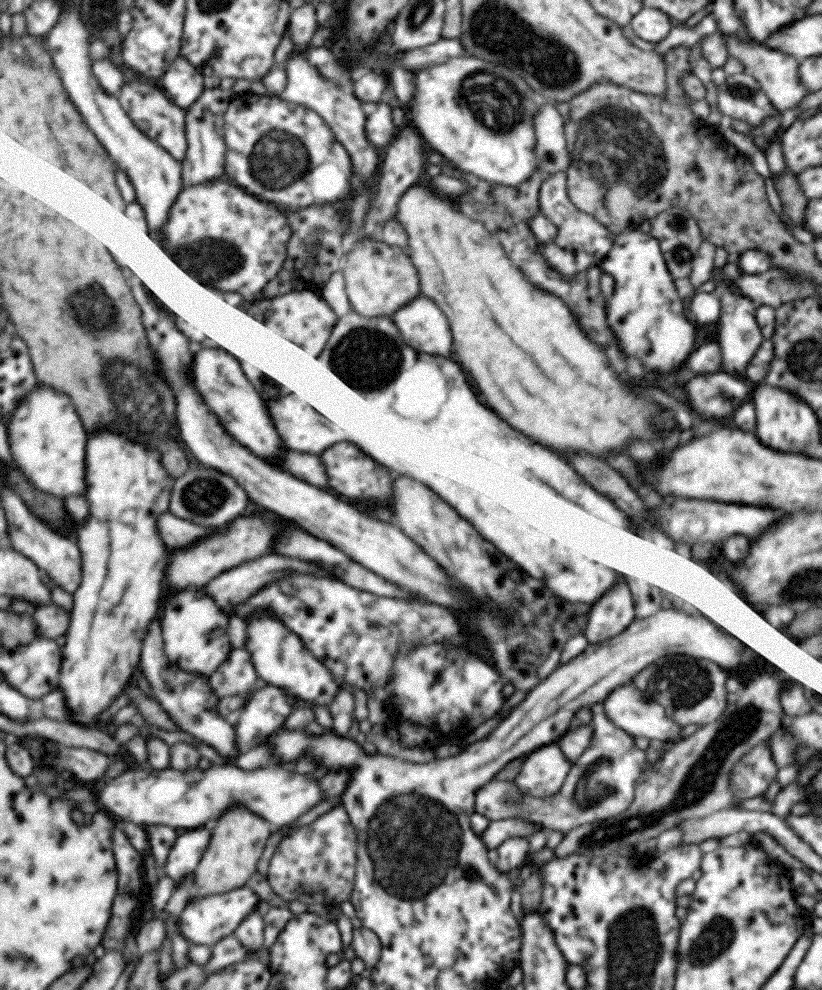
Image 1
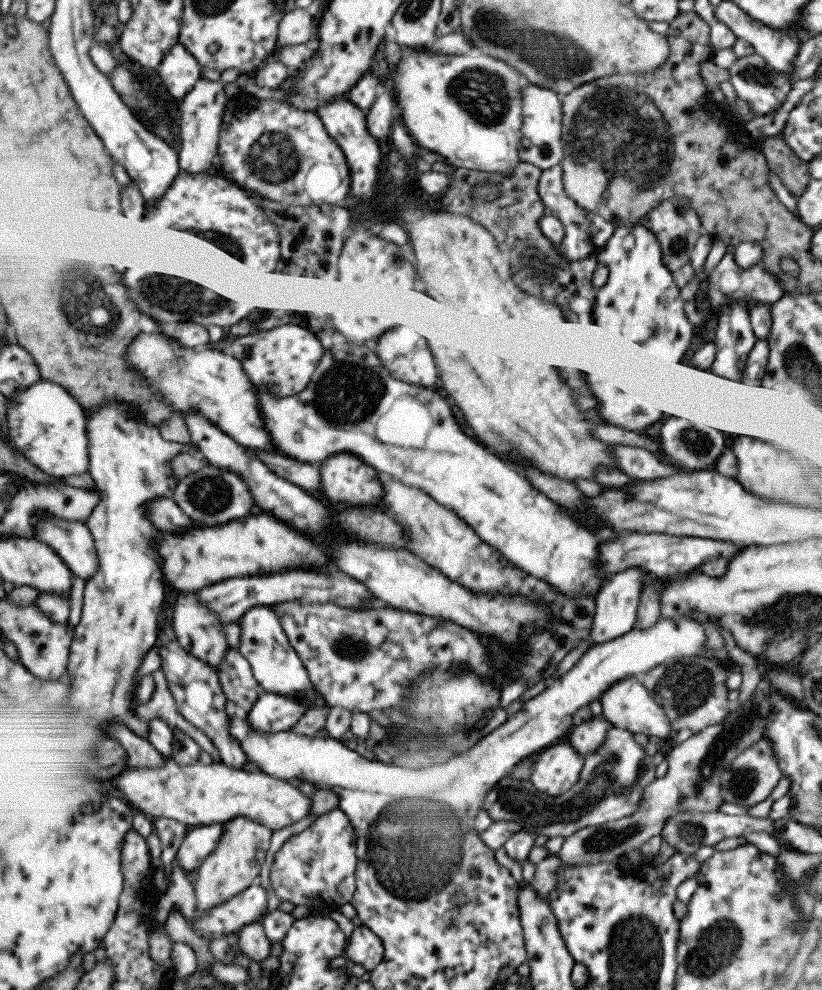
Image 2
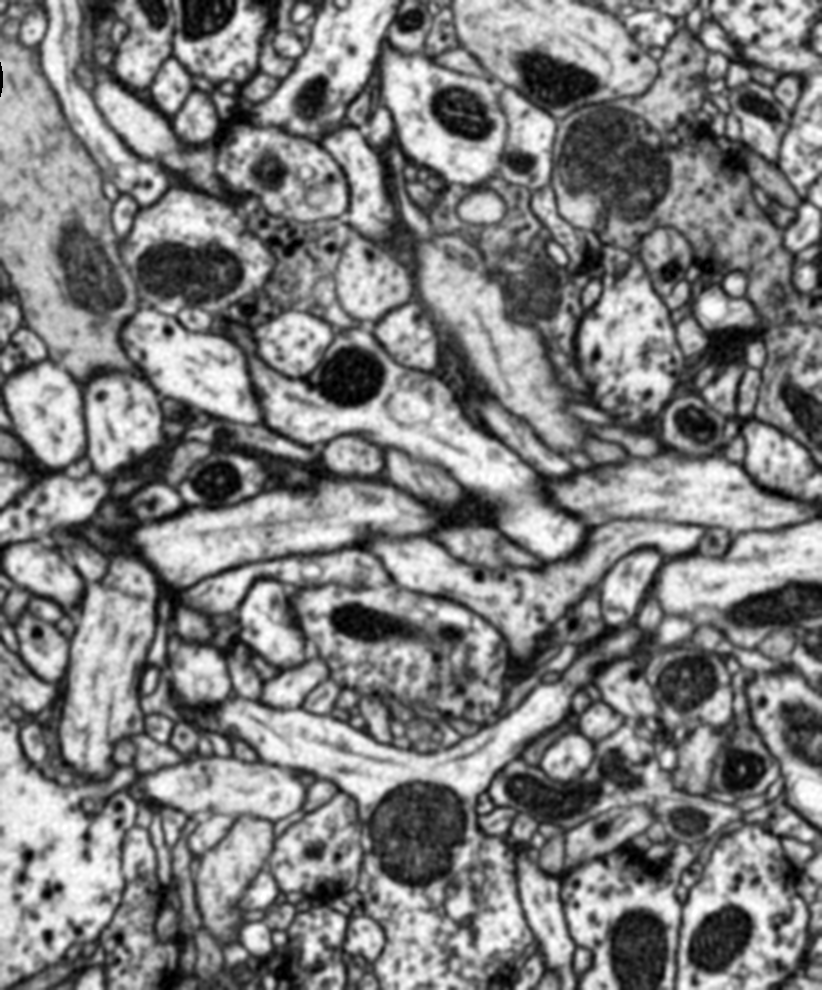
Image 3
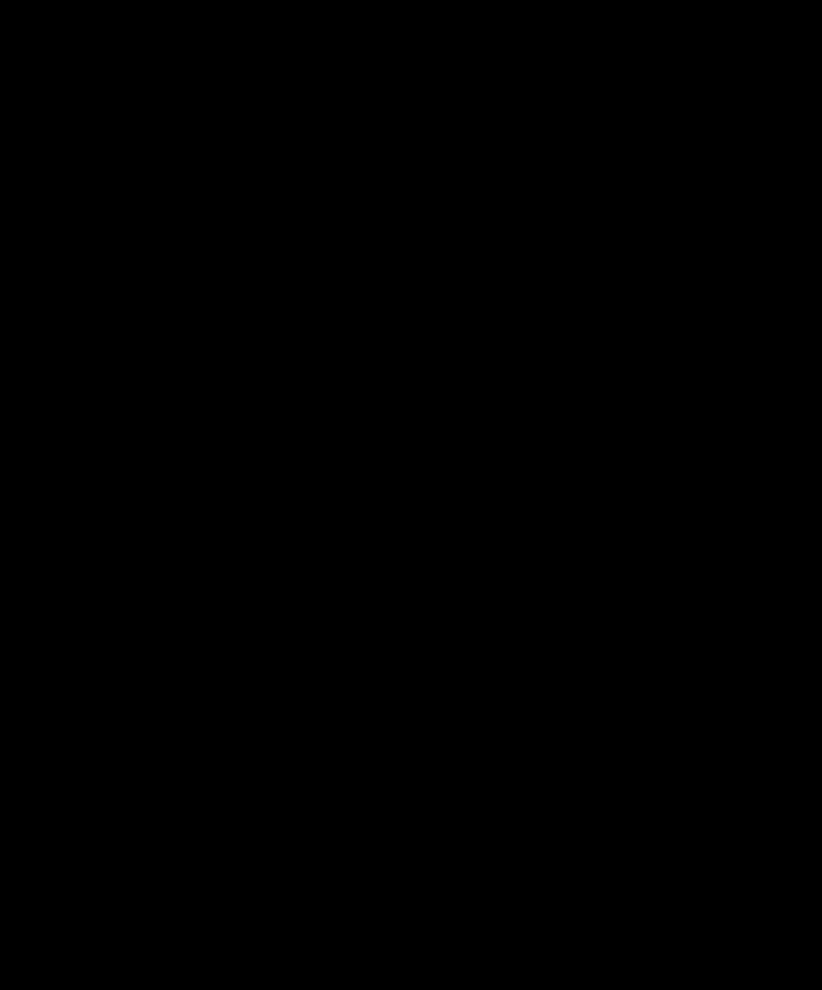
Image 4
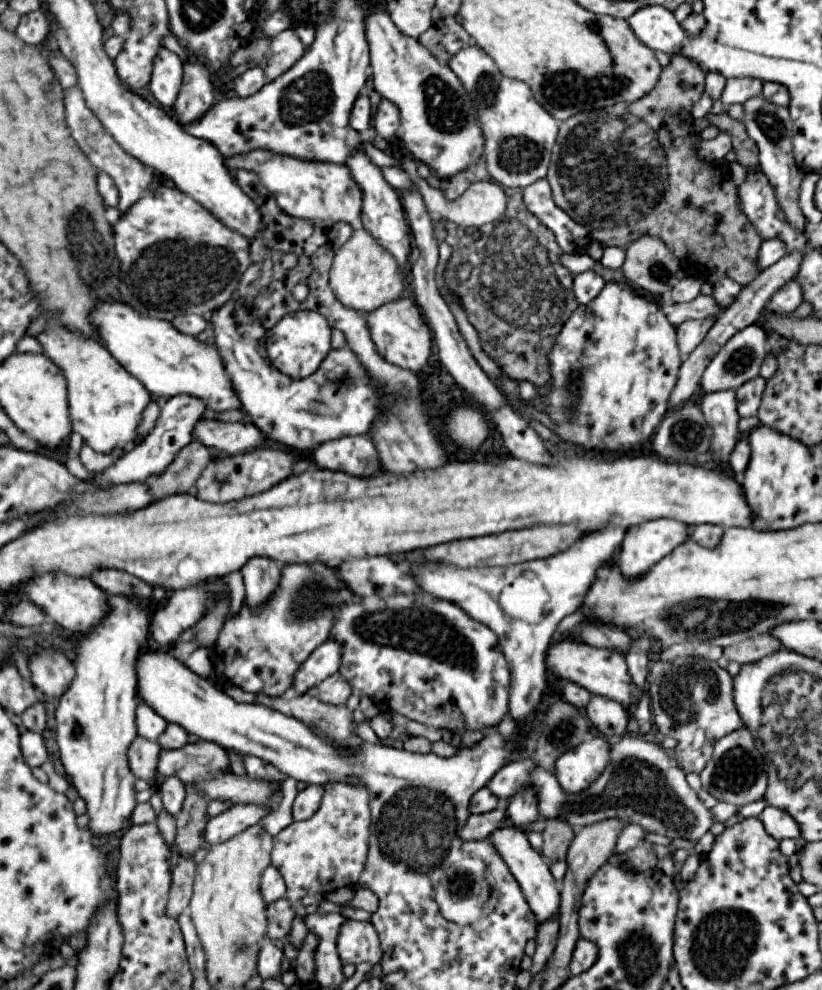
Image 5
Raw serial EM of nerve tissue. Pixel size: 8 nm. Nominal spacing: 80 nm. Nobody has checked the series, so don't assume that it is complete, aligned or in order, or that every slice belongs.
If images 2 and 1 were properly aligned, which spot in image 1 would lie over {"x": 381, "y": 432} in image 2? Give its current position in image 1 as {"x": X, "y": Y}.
{"x": 396, "y": 399}

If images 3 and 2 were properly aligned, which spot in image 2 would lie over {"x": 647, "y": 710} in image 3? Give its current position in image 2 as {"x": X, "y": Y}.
{"x": 643, "y": 721}

